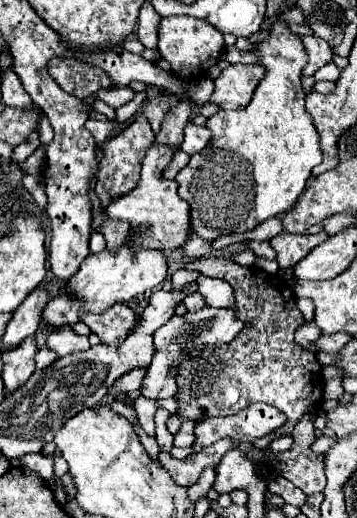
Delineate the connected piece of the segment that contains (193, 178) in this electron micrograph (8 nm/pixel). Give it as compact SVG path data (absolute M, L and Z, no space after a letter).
M275 24L275 26L271 28L269 38L267 38L265 42L259 42L259 44L257 44L257 50L255 50L253 46L255 46L255 44L249 42L248 37L237 38L236 47L239 48L239 50L253 50L253 52L257 52L257 54L261 56L259 64L263 64L263 66L267 68L267 74L265 74L263 82L257 86L257 90L255 90L255 94L253 94L253 100L249 102L247 108L240 110L220 110L215 116L211 116L211 118L207 120L207 128L213 132L213 138L211 138L211 142L209 142L211 146L207 146L203 152L191 156L191 162L189 162L189 164L177 174L177 178L175 178L177 184L179 184L179 196L187 198L189 206L199 212L199 218L191 218L191 232L197 234L199 238L209 240L209 242L213 242L215 238L219 238L219 236L223 236L223 234L245 234L245 232L253 230L255 226L259 226L261 222L265 222L267 218L275 218L275 216L281 216L281 214L289 212L289 210L295 206L297 198L301 196L301 192L303 192L303 188L305 188L305 184L307 184L307 178L309 178L311 170L313 170L317 164L321 164L321 160L323 160L323 152L321 152L321 146L319 146L319 134L317 134L317 130L315 130L315 126L313 126L313 122L311 122L311 116L309 116L307 110L305 110L305 92L303 92L303 88L301 88L301 70L303 70L305 64L307 64L307 54L305 54L305 50L303 50L301 38L299 38L299 36L293 36L293 34L287 30L287 26Z

